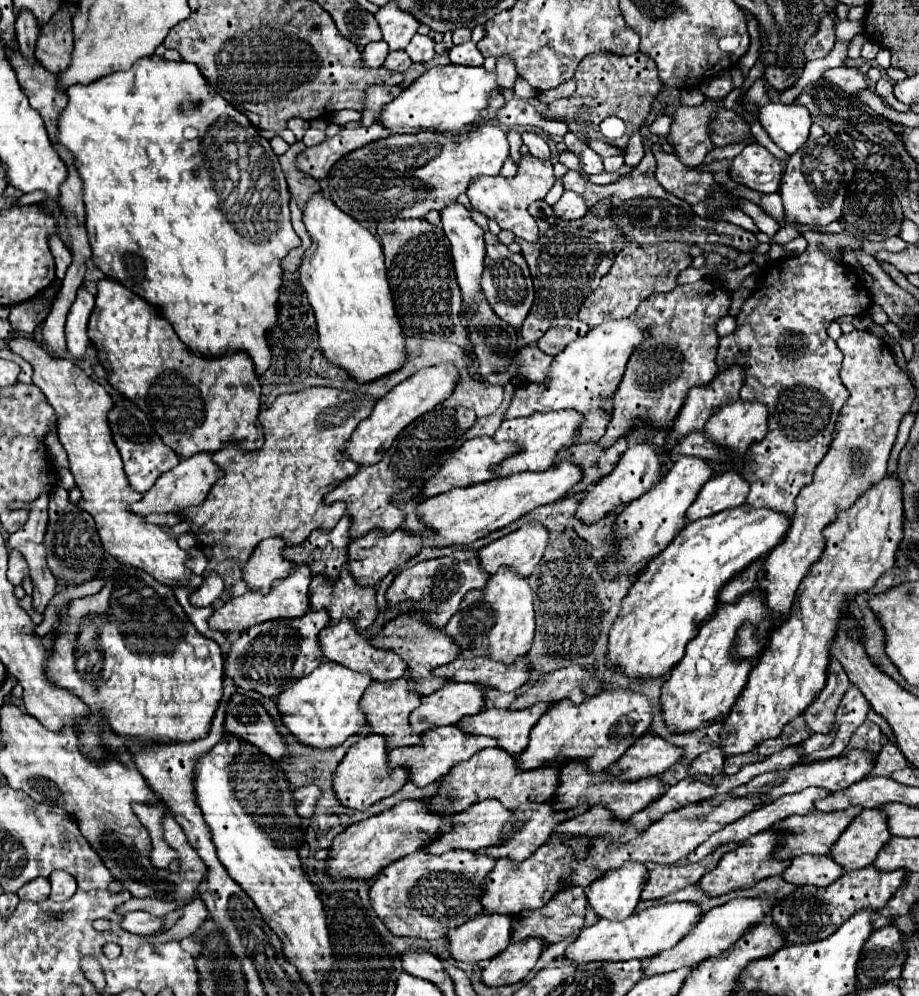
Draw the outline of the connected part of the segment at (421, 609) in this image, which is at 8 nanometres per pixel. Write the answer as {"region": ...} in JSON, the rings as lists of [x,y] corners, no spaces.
{"region":[[[455,552],[451,556],[439,558],[439,560],[427,560],[419,562],[411,568],[405,568],[389,586],[387,590],[387,606],[399,606],[399,602],[415,602],[415,612],[427,614],[435,626],[441,630],[447,626],[449,618],[459,610],[459,604],[463,596],[469,590],[483,588],[487,582],[487,574],[479,566],[477,552]]]}

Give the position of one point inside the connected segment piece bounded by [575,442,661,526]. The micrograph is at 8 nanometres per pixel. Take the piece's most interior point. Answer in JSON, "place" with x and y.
{"place":[638,469]}

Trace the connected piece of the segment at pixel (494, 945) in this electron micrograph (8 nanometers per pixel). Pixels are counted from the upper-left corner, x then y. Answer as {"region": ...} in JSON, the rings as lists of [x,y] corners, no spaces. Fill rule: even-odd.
{"region":[[[479,914],[463,926],[447,932],[449,954],[461,962],[495,958],[511,942],[511,918],[501,914]]]}

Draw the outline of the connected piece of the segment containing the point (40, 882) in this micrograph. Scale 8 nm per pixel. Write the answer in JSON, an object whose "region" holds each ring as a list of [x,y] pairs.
{"region":[[[35,878],[31,882],[27,882],[25,886],[21,886],[17,890],[17,896],[21,900],[31,900],[31,902],[41,902],[49,896],[49,880],[47,878]]]}

